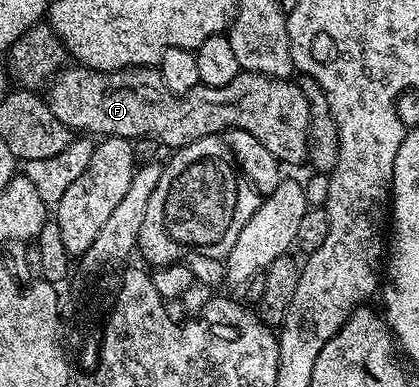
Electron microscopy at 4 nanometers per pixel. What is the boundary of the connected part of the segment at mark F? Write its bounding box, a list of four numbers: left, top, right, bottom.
[46,67,310,166]

